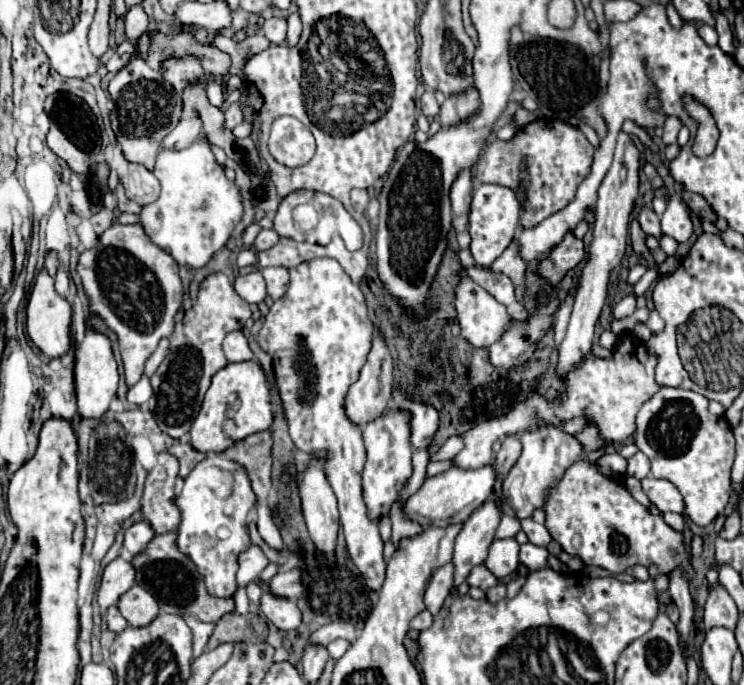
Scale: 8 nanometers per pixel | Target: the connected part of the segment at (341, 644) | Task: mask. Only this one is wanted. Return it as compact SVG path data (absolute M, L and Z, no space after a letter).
M337 639L337 641L333 641L333 643L327 645L327 651L329 651L329 655L331 655L333 659L339 659L339 657L347 651L347 647L349 647L349 641Z

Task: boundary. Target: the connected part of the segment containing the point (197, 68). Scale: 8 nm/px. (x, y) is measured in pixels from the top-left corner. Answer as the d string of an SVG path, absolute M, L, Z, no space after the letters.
M185 57L185 59L169 59L163 63L165 67L165 79L177 89L183 91L187 83L193 83L201 75L201 63L197 57Z

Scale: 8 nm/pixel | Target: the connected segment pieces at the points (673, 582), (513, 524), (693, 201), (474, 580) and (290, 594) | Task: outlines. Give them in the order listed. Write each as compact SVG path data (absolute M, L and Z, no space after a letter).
M681 567L673 569L669 573L669 577L671 577L669 579L669 595L673 597L673 601L677 603L679 613L681 613L681 619L679 619L677 627L679 627L681 639L685 641L687 633L693 625L693 601L691 601L691 595L689 595L689 589L687 589L687 579L685 579Z
M501 515L501 523L497 527L495 537L497 539L505 539L505 537L515 537L521 531L519 519L517 517L509 517L509 515Z
M683 193L683 201L687 203L687 207L691 209L691 213L695 213L697 217L701 217L701 219L707 219L707 221L711 221L711 223L715 223L717 221L717 213L711 209L711 205L701 197L701 195L697 195L697 193Z
M479 565L479 567L473 567L473 571L467 577L467 583L471 587L479 587L479 589L487 591L489 587L497 585L497 579L495 579L495 575L485 565Z
M289 569L289 571L279 571L271 581L269 587L275 595L287 597L287 599L297 599L303 593L303 579L301 579L301 569Z

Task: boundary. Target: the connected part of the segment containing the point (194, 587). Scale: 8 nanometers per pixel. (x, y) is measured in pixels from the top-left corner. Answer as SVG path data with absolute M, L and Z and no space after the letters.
M173 533L155 535L151 539L151 543L145 547L145 551L131 559L131 565L135 569L137 585L145 587L157 599L159 609L163 613L193 615L205 623L215 623L225 613L233 611L233 599L231 597L229 599L217 599L217 597L211 597L207 593L203 577L197 573L197 567L193 565L193 561L187 555L179 553Z

